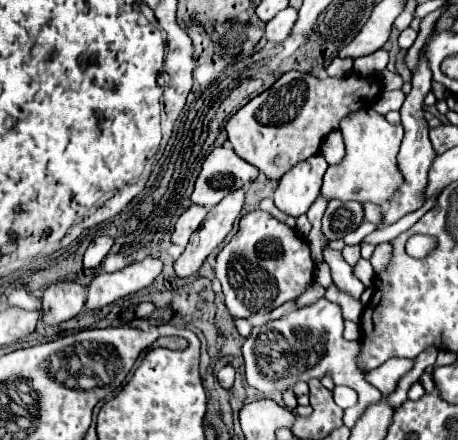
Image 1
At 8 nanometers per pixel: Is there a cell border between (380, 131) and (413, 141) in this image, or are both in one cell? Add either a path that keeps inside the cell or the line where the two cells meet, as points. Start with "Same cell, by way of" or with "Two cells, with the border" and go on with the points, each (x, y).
Two cells, with the border (384, 208), (394, 200), (394, 194), (404, 183), (404, 175), (399, 169), (397, 157), (404, 137), (404, 127), (400, 124)

